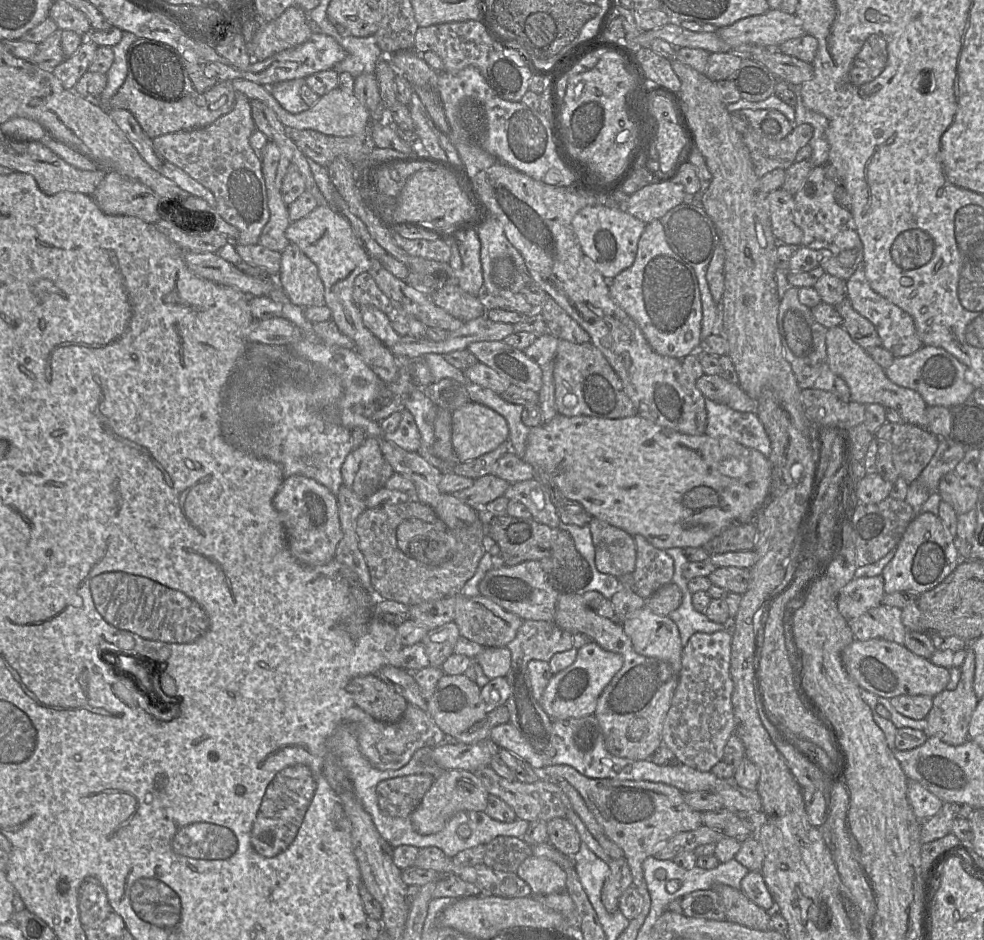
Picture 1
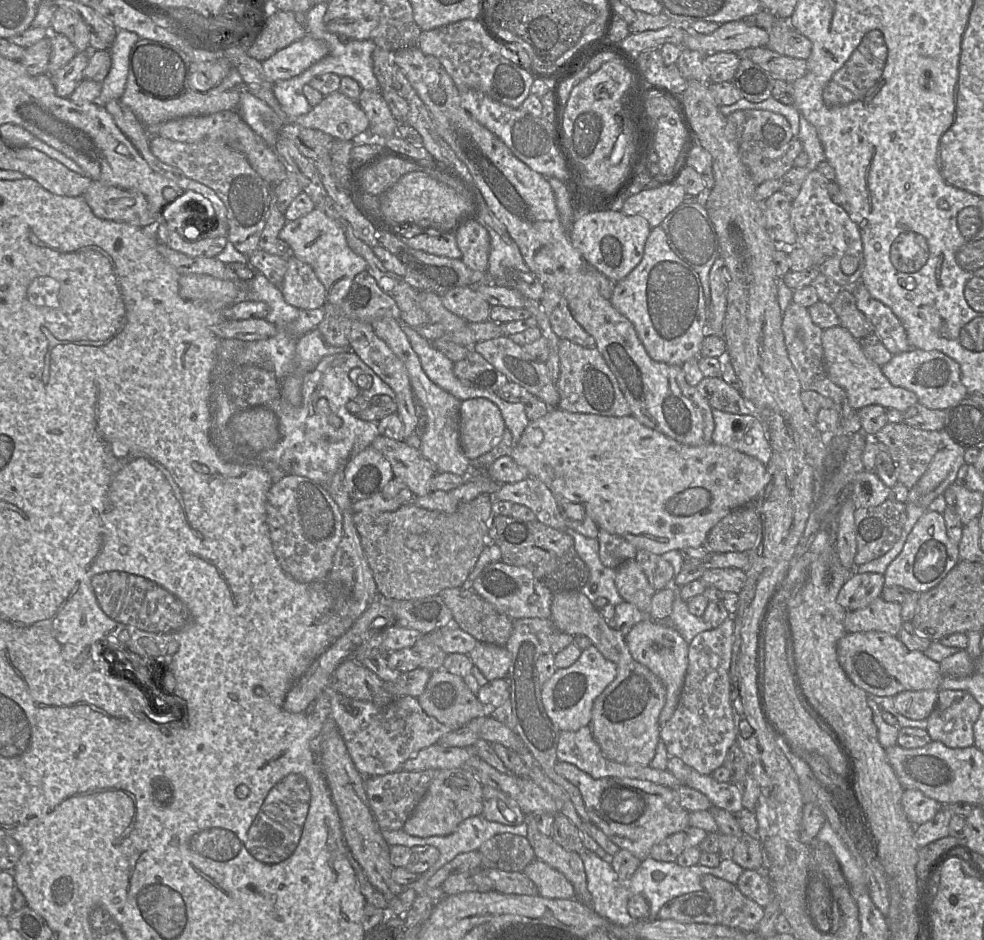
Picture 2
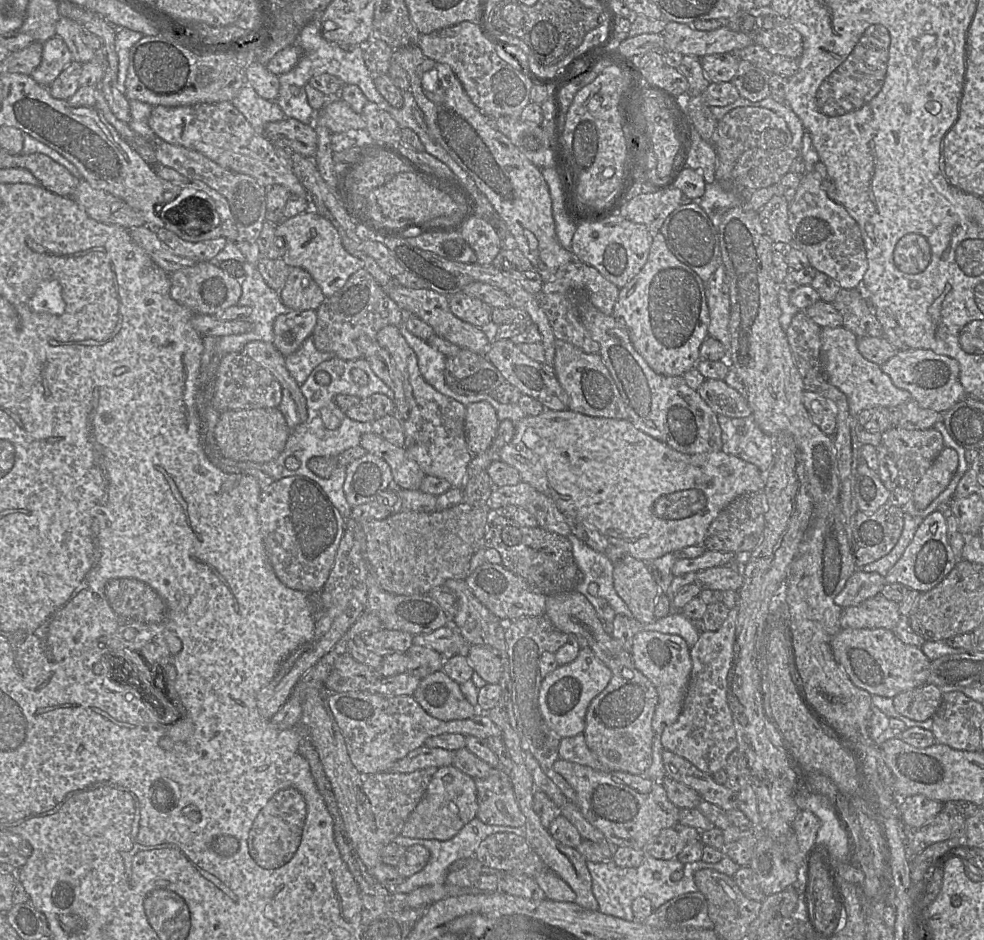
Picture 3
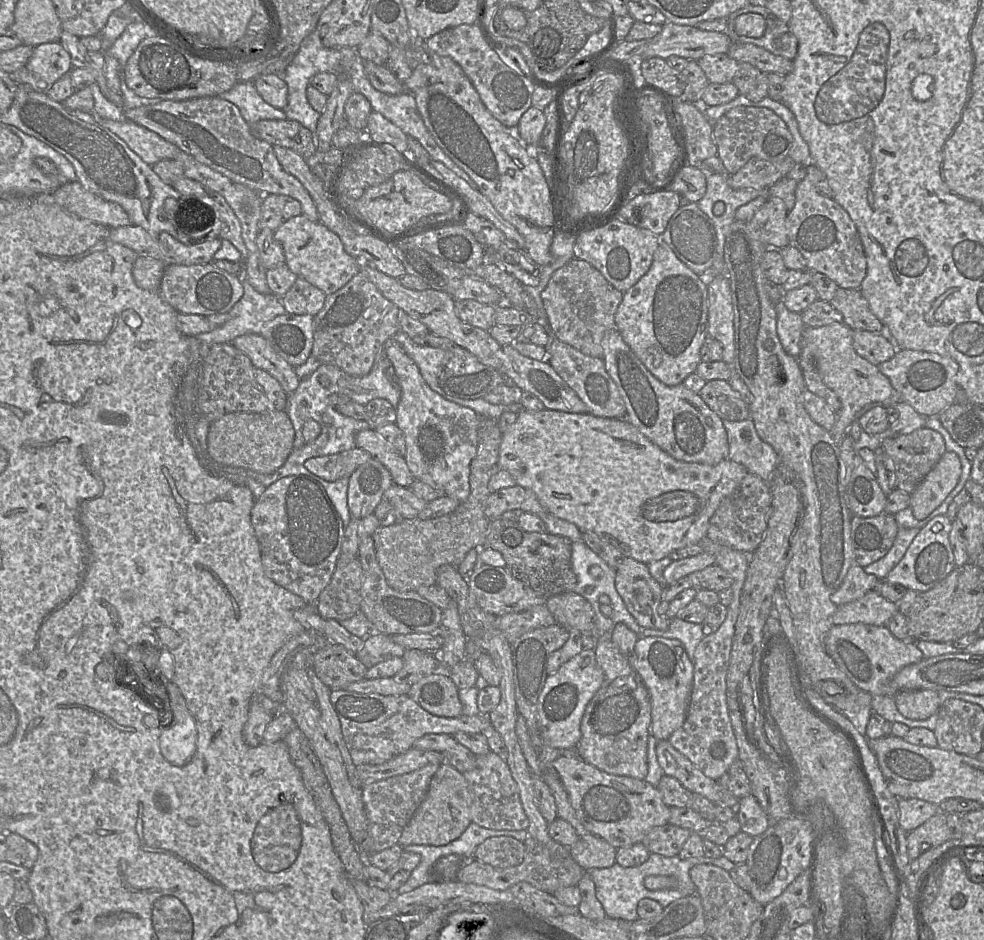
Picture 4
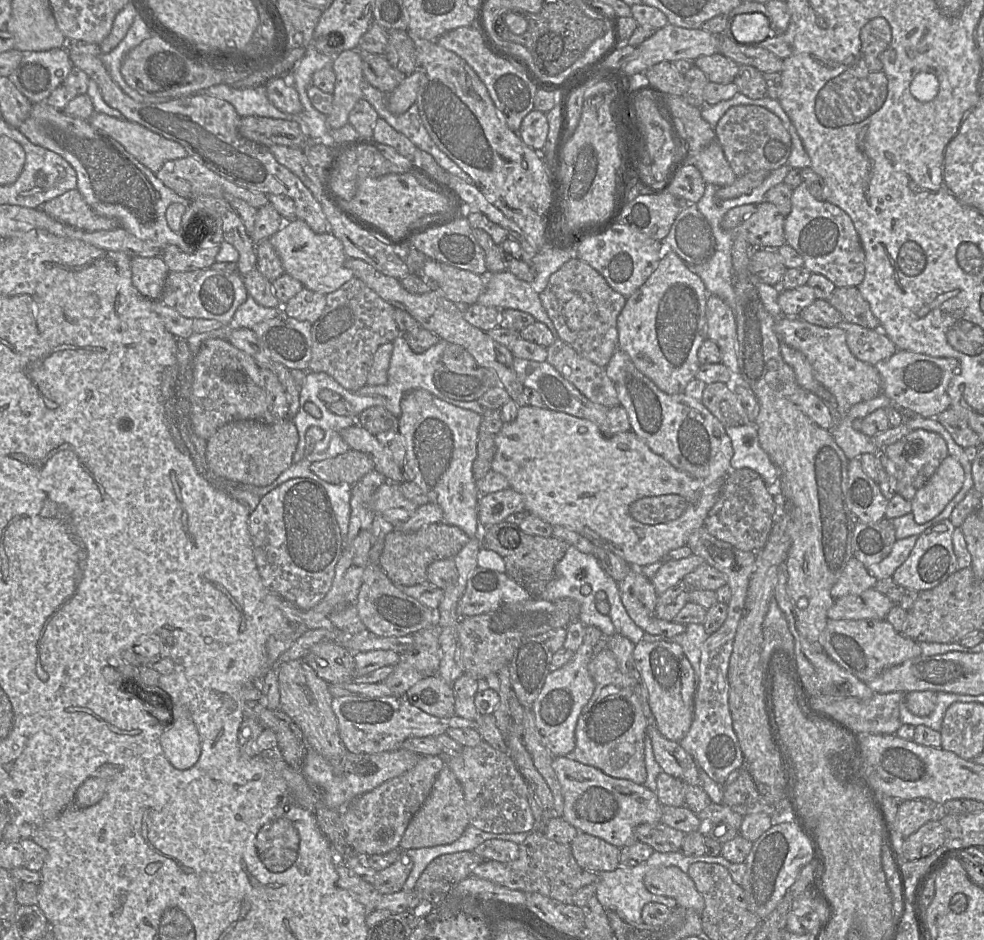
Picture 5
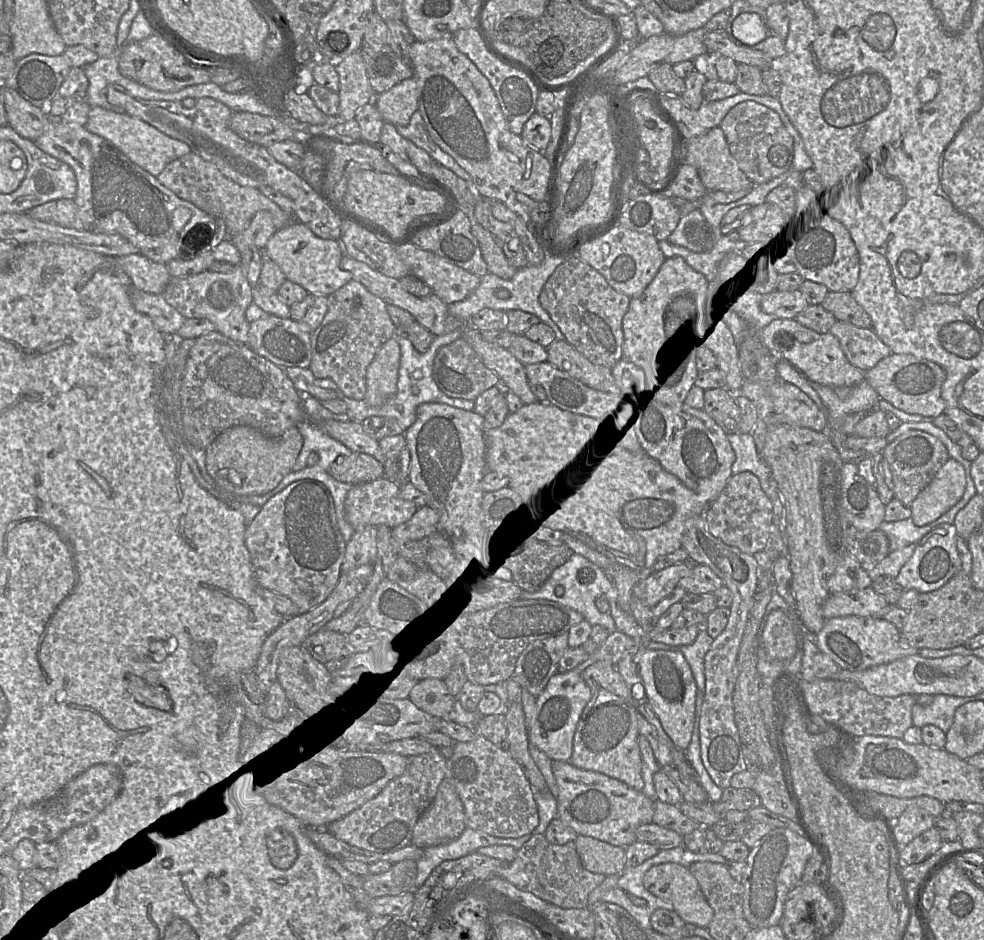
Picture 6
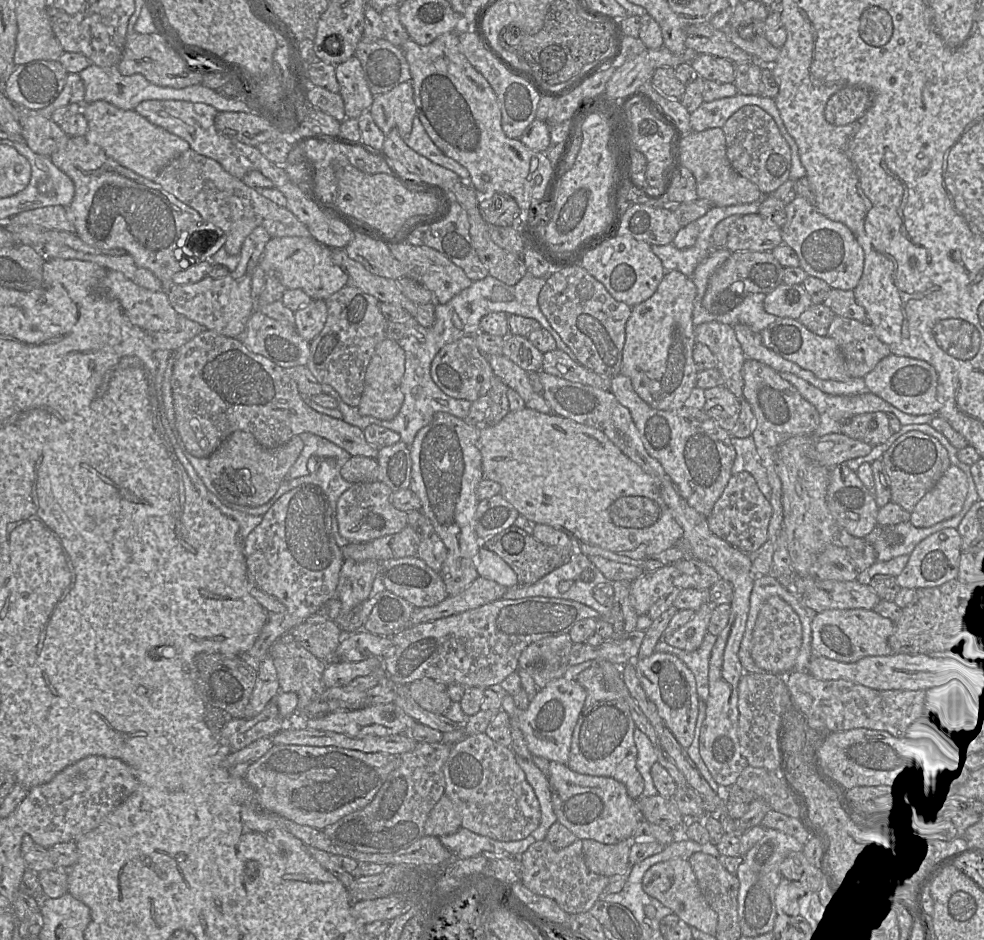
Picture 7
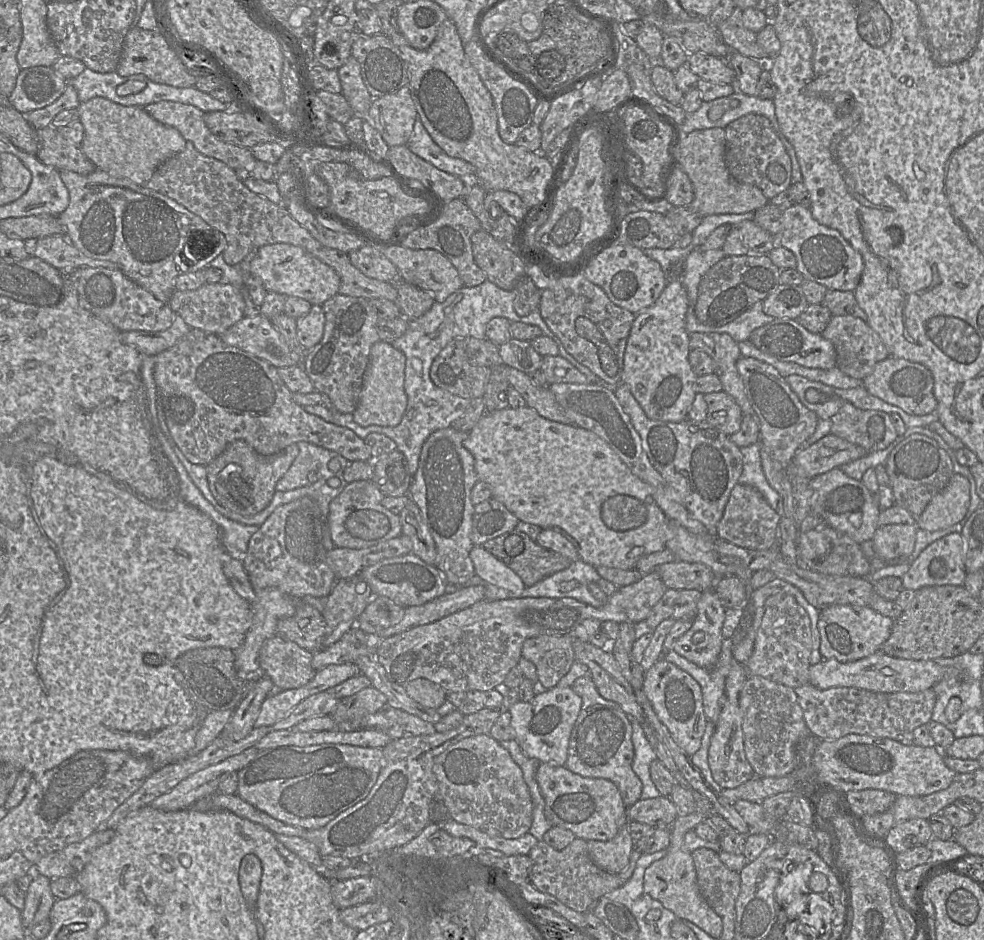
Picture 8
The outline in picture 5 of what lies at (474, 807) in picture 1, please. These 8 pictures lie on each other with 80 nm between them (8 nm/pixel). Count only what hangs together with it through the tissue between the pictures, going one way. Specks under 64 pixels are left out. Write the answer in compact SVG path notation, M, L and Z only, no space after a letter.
M445 765L437 775L429 796L408 825L399 849L406 851L451 844L461 837L469 825L463 787L452 770Z

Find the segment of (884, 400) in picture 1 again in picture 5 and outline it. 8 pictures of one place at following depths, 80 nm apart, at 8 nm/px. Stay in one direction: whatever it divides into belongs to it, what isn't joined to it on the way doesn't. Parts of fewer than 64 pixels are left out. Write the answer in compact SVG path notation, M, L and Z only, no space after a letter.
M798 316L777 318L774 331L789 347L801 352L809 362L814 378L834 397L834 423L855 404L873 399L883 393L882 378L875 366L856 358L846 342L846 333L835 326L823 328L810 324Z

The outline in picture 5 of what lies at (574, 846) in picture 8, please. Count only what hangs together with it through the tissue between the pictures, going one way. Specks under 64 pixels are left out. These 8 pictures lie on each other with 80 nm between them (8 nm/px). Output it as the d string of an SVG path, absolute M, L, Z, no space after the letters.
M534 830L520 845L519 856L512 862L485 860L471 875L486 879L513 890L537 892L562 903L572 904L573 895L582 887L595 883L599 872L590 872L576 862L571 846L548 839L542 830Z

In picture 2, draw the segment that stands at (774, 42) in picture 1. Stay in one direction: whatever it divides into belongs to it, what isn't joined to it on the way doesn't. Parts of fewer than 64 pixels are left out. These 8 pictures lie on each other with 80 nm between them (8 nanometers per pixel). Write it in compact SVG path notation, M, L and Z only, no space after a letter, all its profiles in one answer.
M743 20L721 24L711 34L697 33L687 28L682 48L698 51L704 55L716 52L742 52L749 48L766 47L768 32Z

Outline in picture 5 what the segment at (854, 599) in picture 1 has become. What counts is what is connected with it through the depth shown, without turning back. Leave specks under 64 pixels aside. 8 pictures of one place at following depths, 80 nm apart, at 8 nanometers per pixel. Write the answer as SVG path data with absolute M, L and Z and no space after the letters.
M854 556L848 561L841 577L831 589L832 598L858 595L869 588L874 588L877 579L868 573L867 568Z

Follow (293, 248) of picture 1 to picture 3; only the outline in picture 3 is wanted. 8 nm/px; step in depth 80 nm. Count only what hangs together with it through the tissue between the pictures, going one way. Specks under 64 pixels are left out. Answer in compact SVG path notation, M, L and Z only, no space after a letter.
M291 267L284 287L279 291L285 306L294 310L315 310L325 299L321 288L302 268Z

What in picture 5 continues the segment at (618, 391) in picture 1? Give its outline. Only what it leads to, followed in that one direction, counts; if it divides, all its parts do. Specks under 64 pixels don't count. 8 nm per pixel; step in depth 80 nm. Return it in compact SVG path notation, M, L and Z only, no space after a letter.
M560 338L547 347L546 361L592 402L606 407L620 405L616 388L605 367L579 355Z

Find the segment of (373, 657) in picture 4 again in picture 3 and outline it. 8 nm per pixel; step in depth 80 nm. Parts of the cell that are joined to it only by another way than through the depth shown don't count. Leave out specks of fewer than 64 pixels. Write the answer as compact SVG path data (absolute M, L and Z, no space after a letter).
M383 628L366 636L364 641L371 651L385 657L393 653L407 653L413 645L413 635Z

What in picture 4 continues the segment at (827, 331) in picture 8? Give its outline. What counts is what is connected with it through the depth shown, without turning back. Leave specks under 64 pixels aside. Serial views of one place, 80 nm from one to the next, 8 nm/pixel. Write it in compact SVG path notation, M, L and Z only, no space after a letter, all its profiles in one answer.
M854 330L853 347L859 356L876 366L890 360L897 352L895 343L885 331Z

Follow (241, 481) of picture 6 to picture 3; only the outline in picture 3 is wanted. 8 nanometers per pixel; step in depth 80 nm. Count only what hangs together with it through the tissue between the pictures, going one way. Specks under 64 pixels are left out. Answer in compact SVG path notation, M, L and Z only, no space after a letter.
M279 408L234 409L217 412L212 443L206 442L207 457L227 472L256 470L260 464L275 459L284 449L290 434Z

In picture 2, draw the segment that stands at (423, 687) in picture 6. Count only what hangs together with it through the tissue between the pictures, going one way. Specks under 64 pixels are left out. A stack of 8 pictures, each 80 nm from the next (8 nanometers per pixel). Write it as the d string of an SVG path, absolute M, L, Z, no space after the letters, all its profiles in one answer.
M444 669L432 673L418 701L426 714L452 730L488 715L488 710L467 687L464 679Z

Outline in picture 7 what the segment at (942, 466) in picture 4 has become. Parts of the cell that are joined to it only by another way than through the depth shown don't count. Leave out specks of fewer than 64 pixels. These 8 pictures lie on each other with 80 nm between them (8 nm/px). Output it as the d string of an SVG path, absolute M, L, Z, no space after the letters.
M951 464L936 485L917 503L910 521L917 528L928 528L961 512L968 493L965 472Z

